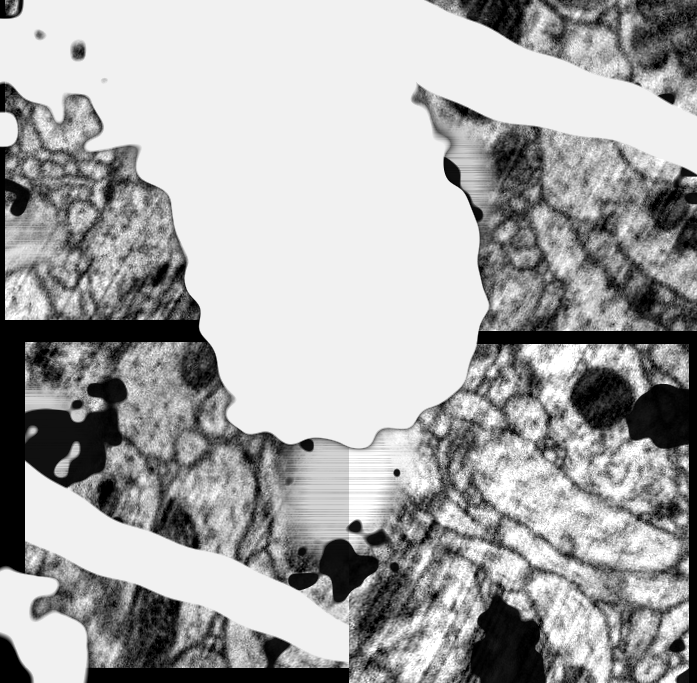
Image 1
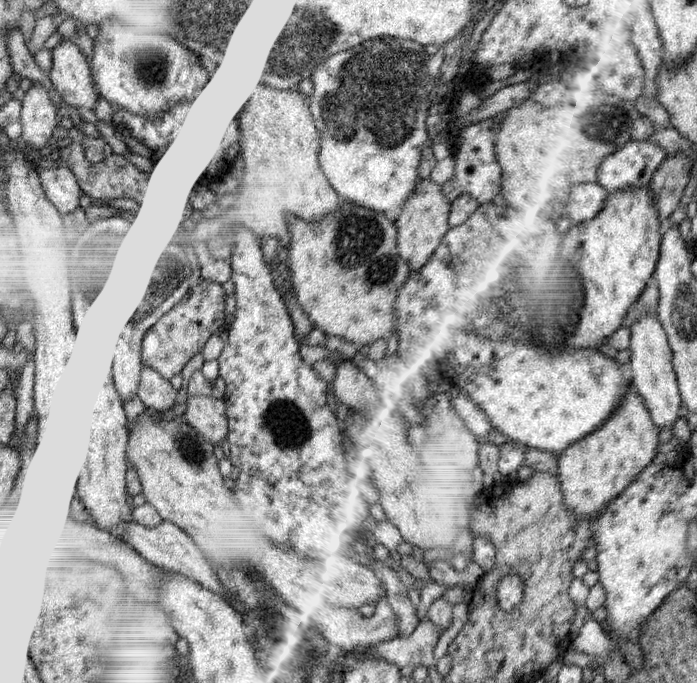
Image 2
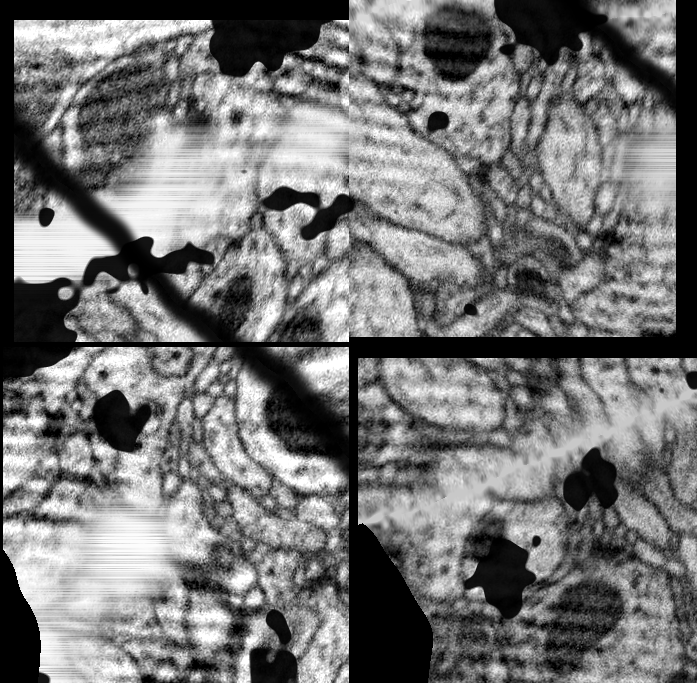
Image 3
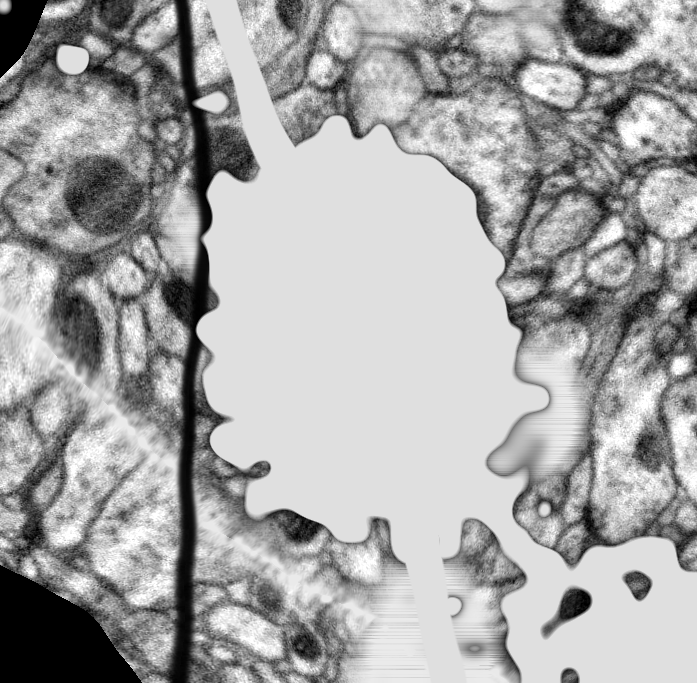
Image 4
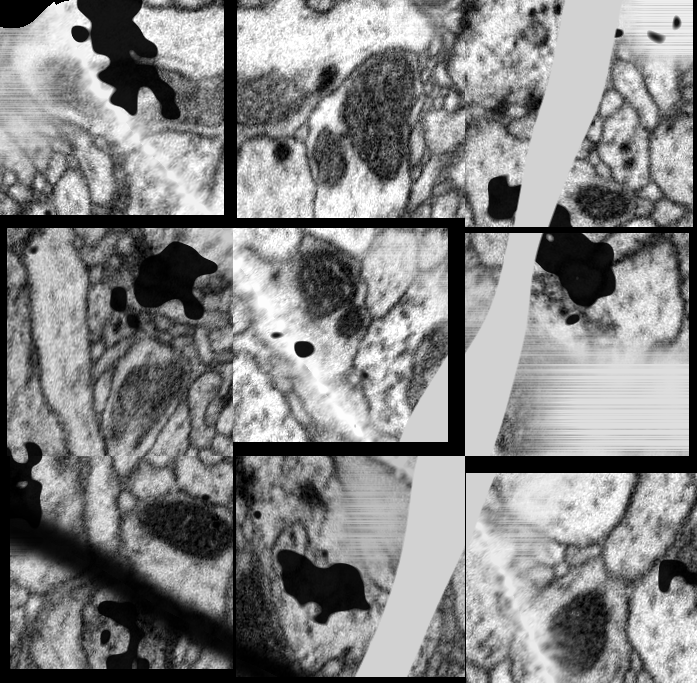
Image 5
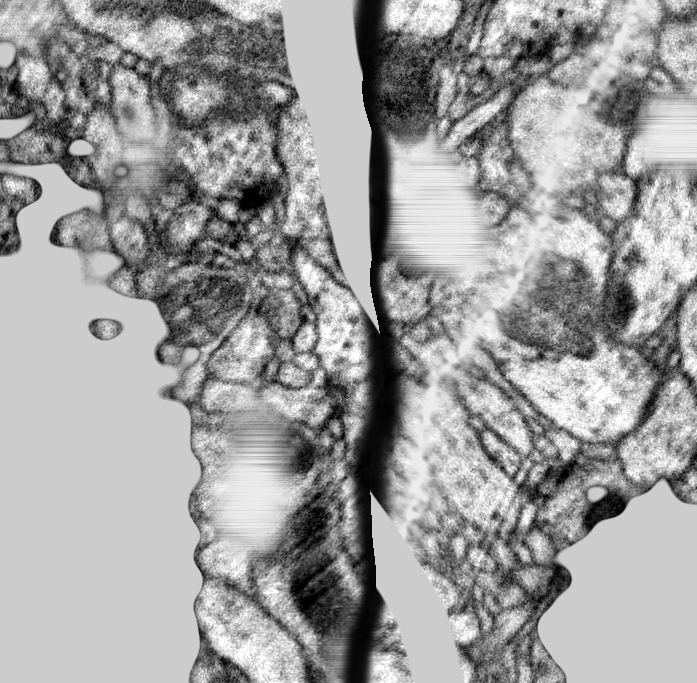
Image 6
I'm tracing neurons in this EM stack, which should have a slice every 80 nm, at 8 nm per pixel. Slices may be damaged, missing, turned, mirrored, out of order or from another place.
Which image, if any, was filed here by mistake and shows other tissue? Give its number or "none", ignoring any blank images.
4

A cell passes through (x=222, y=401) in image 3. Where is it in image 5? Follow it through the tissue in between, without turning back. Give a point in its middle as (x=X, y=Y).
(x=96, y=167)

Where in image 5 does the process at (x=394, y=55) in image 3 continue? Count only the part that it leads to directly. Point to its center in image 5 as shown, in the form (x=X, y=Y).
(x=221, y=484)

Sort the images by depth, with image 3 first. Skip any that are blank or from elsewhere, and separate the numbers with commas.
3, 1, 2, 6, 5

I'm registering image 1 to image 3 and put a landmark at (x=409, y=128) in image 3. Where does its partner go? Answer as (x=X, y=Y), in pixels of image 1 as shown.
(x=575, y=479)

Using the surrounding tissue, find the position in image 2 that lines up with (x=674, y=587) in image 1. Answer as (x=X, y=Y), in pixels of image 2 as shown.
(x=352, y=625)

